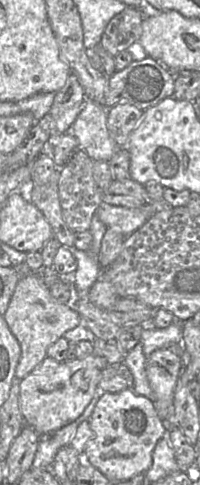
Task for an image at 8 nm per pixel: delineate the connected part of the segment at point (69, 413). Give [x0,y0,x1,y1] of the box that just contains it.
[19,353,102,435]

